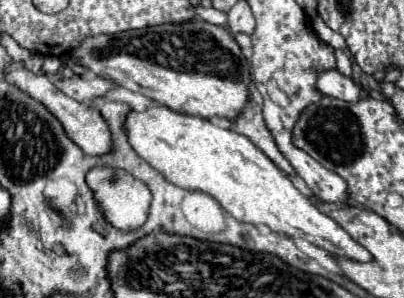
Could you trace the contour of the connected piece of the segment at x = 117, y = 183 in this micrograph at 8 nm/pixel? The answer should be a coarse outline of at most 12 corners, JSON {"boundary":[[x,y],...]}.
{"boundary":[[96,165],[86,183],[112,227],[148,219],[152,193],[128,171]]}

